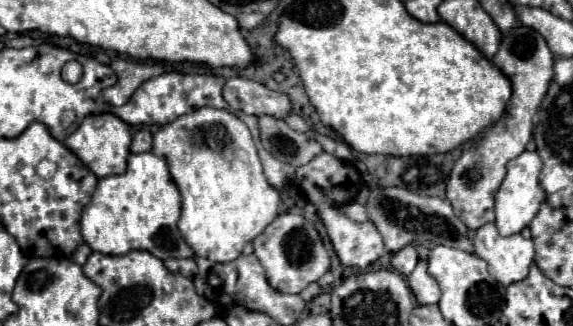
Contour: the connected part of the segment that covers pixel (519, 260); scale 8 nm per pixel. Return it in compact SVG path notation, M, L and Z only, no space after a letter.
M493 222L483 224L477 230L473 246L475 254L487 262L491 276L495 276L503 286L523 280L529 274L535 256L531 240L525 240L521 234L503 238Z

